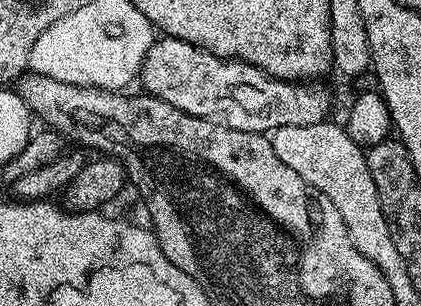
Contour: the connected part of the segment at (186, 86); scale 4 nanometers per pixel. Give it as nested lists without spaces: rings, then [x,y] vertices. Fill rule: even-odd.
[[[155,39],[142,63],[140,84],[146,87],[143,89],[149,95],[159,96],[164,102],[176,106],[176,110],[184,110],[193,116],[203,116],[205,120],[216,120],[245,132],[270,134],[274,129],[284,126],[312,126],[323,123],[330,112],[330,92],[321,88],[321,83],[278,80],[242,60],[223,60],[222,57],[183,40]]]

